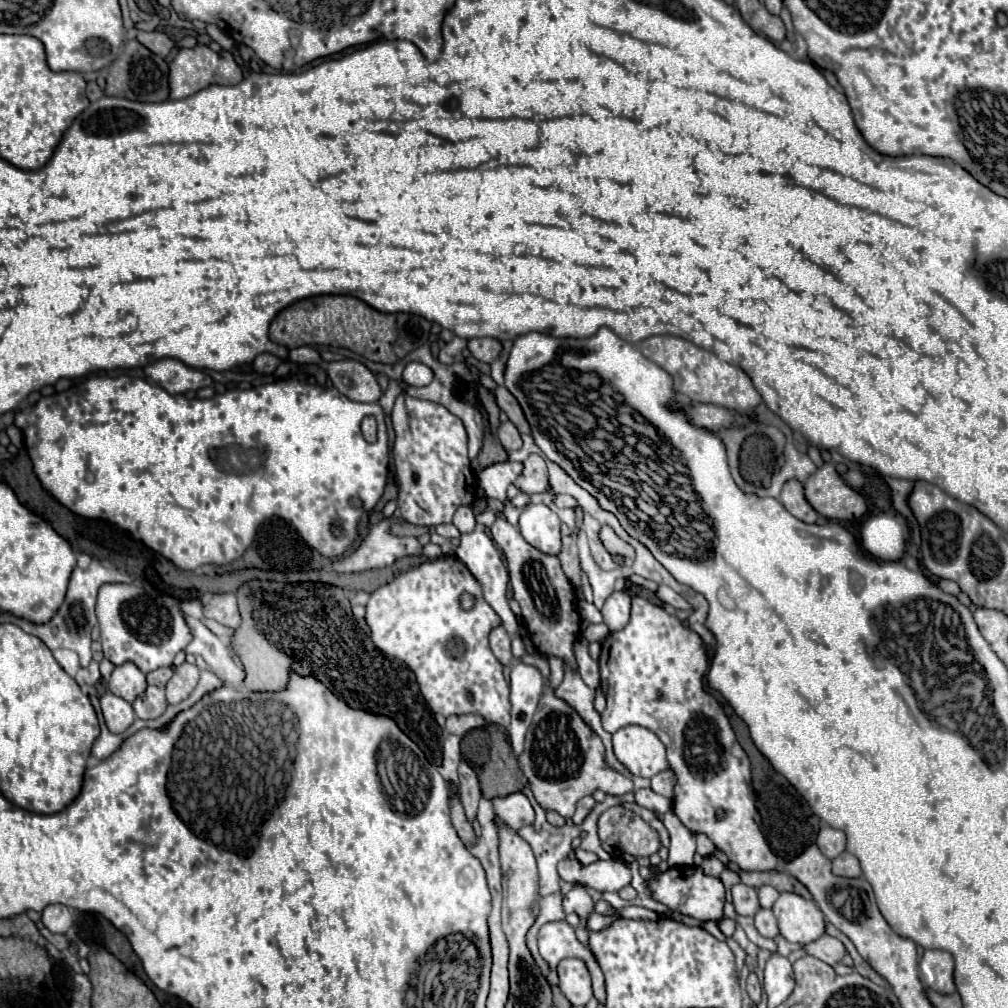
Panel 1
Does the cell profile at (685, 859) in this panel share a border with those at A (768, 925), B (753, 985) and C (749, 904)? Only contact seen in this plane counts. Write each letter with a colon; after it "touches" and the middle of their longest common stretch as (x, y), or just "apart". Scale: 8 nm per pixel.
A: apart
B: apart
C: apart

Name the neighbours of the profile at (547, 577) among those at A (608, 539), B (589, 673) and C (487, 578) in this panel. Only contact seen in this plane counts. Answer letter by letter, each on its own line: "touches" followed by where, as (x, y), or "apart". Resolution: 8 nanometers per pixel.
A: apart
B: touches (574, 651)
C: touches (499, 549)

